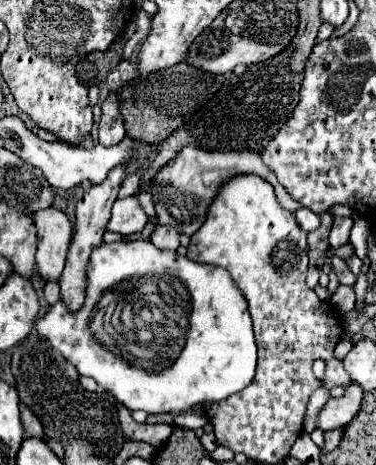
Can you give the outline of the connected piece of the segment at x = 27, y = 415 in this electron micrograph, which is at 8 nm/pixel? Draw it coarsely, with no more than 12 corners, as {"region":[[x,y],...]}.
{"region":[[20,404],[26,436],[44,436],[40,420],[26,404]]}

